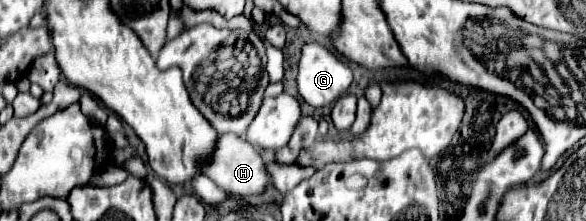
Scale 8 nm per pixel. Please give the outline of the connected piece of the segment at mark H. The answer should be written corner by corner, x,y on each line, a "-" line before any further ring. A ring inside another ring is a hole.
220,134
214,146
214,154
210,154
202,164
200,164
200,172
204,176
208,176
216,186
220,186
226,192
232,194
258,194
266,188
266,184
270,182
270,176
266,172
266,164
260,156
260,152
246,140
242,140
236,134

